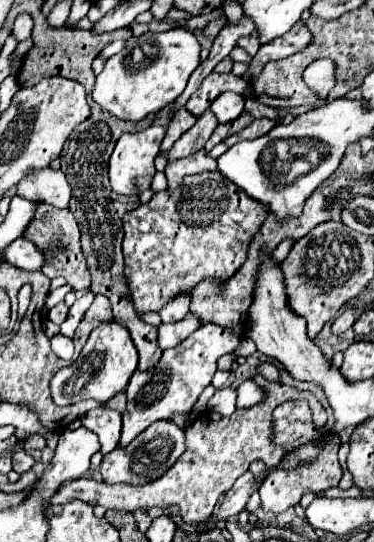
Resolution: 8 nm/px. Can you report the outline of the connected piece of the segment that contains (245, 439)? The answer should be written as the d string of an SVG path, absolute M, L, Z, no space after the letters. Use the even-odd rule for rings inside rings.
M261 376L253 378L261 390L265 392L265 400L251 406L251 408L237 408L231 416L221 416L215 410L207 410L199 414L191 426L185 430L187 450L179 456L179 460L157 480L145 486L129 486L129 484L103 484L91 478L77 478L63 484L57 494L53 496L51 504L65 504L71 500L83 500L89 504L101 504L113 510L127 510L133 512L137 508L153 508L153 506L167 506L175 504L181 510L183 522L201 522L207 520L217 504L219 496L225 494L233 482L249 468L253 460L263 460L267 466L275 466L285 448L273 442L273 410L283 404L285 400L307 400L313 412L313 426L323 428L327 422L327 412L319 404L319 400L311 392L303 392L297 388L273 388Z

